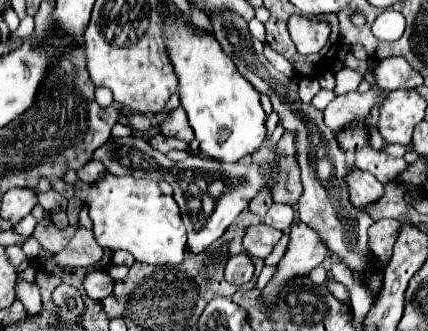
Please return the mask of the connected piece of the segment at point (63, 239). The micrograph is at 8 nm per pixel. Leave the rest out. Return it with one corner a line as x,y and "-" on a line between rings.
52,223
48,226
38,224
32,235
44,249
51,253
57,253
69,244
75,230
76,227
72,225
61,230

